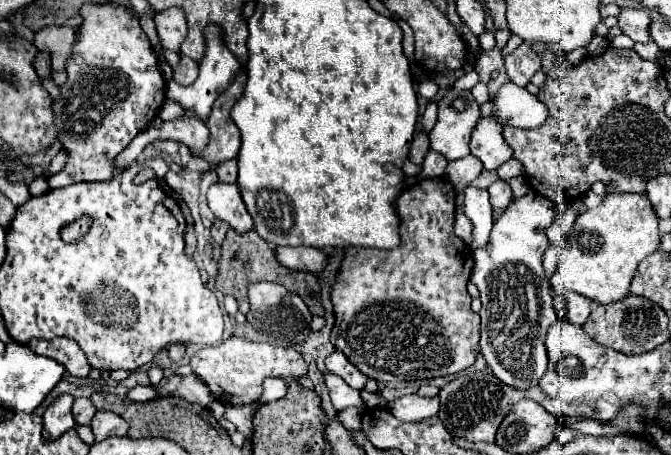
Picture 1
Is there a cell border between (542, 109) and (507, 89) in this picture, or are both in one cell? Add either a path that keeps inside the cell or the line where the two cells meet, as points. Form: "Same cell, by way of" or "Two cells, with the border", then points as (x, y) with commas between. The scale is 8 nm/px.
Same cell, by way of (524, 105)

